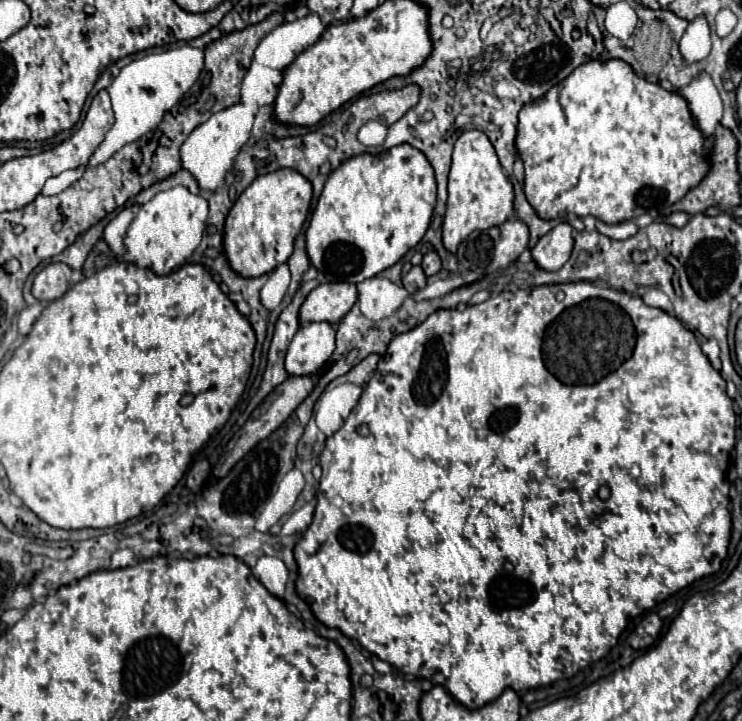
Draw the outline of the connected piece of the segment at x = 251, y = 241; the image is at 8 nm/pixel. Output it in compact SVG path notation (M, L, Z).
M278 169L254 179L234 201L224 223L224 255L240 277L260 277L288 261L294 237L302 229L312 199L312 185L294 169Z

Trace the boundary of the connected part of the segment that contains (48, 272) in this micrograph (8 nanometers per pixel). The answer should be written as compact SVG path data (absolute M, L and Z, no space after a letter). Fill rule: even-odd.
M50 263L46 265L32 283L32 295L38 301L54 301L62 297L68 289L68 279L70 279L72 269L64 263Z

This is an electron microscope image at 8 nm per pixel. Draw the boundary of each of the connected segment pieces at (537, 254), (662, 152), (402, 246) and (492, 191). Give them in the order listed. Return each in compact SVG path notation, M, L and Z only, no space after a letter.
M560 223L550 233L546 233L536 243L536 247L530 249L530 253L532 253L532 261L538 265L538 269L558 271L570 259L572 247L574 247L572 227L568 223Z
M622 59L588 61L544 97L524 105L518 113L514 145L518 159L524 163L524 195L544 221L572 213L576 217L592 215L614 225L634 215L662 211L680 201L708 171L704 139L690 117L684 97L638 77Z
M410 145L380 155L356 155L326 179L306 229L310 265L328 283L362 283L398 263L416 247L432 219L436 179L428 159Z
M464 131L456 143L452 153L452 165L448 175L448 201L446 215L442 223L442 243L446 251L456 255L456 249L468 233L476 229L490 229L492 225L500 225L514 215L514 189L510 179L504 175L502 165L498 163L496 151L488 137L482 131Z

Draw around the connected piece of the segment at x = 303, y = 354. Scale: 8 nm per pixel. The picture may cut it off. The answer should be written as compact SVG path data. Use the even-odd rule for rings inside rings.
M306 323L288 345L284 367L288 375L316 373L334 351L334 327L330 323Z

